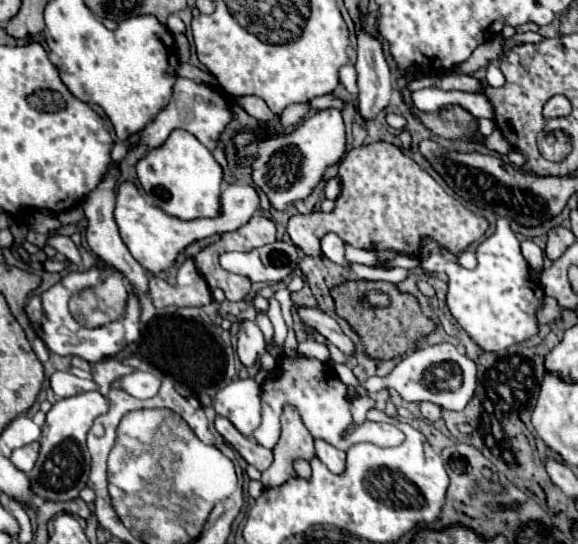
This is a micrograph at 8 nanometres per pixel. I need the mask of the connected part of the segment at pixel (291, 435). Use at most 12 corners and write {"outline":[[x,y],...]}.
{"outline":[[296,410],[282,412],[274,462],[262,484],[276,488],[296,478],[294,460],[316,456],[312,434]]}

